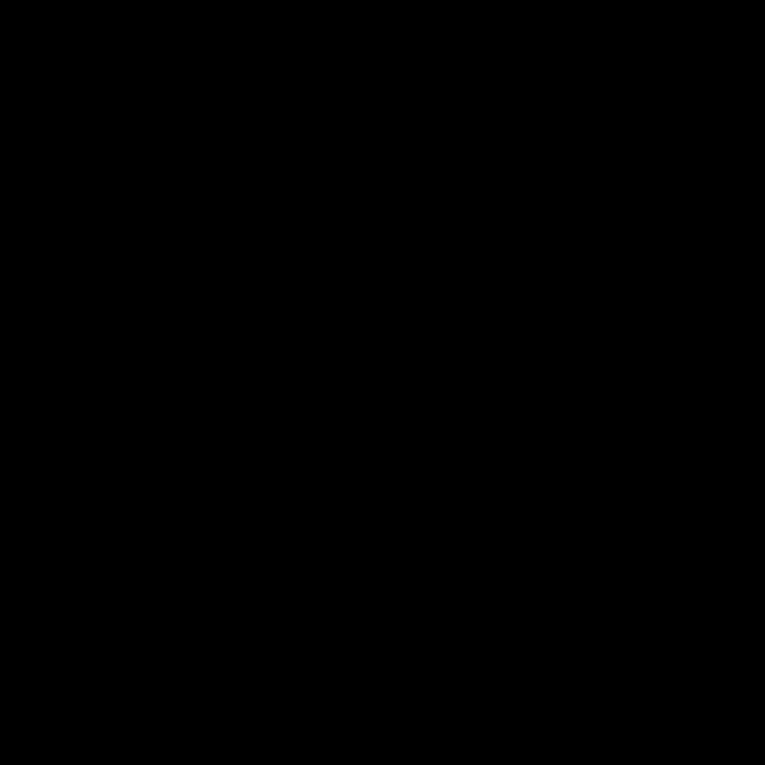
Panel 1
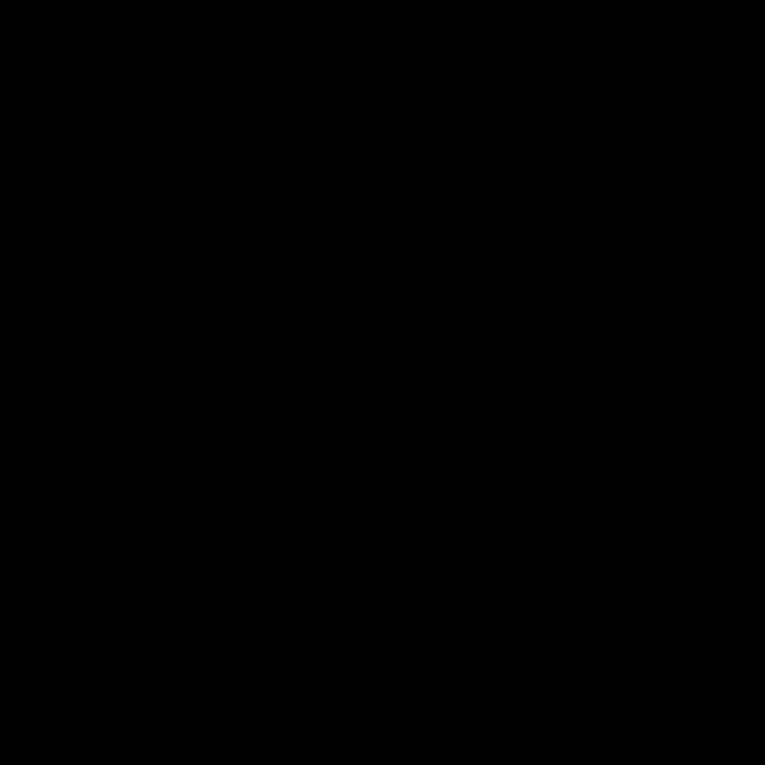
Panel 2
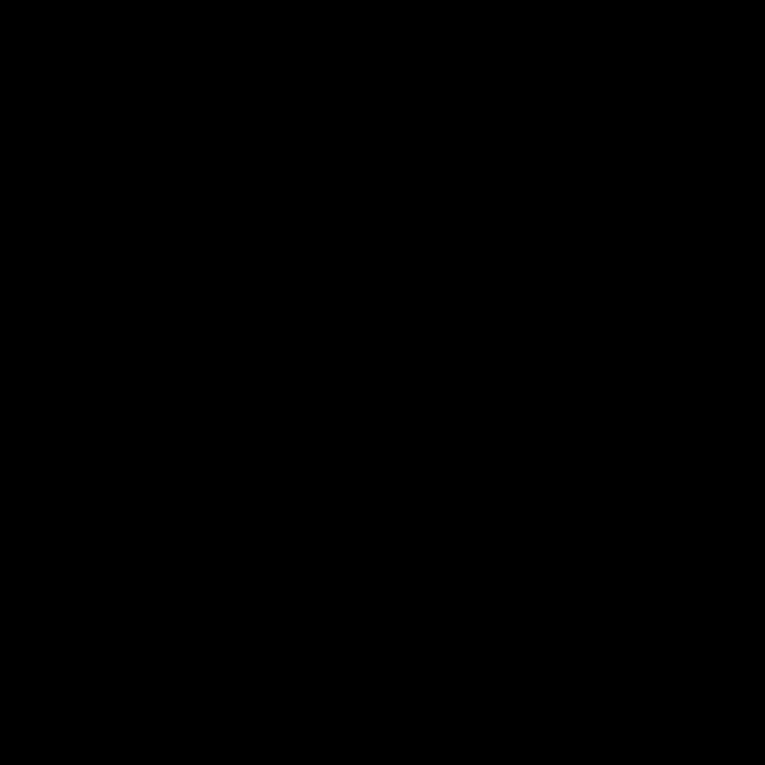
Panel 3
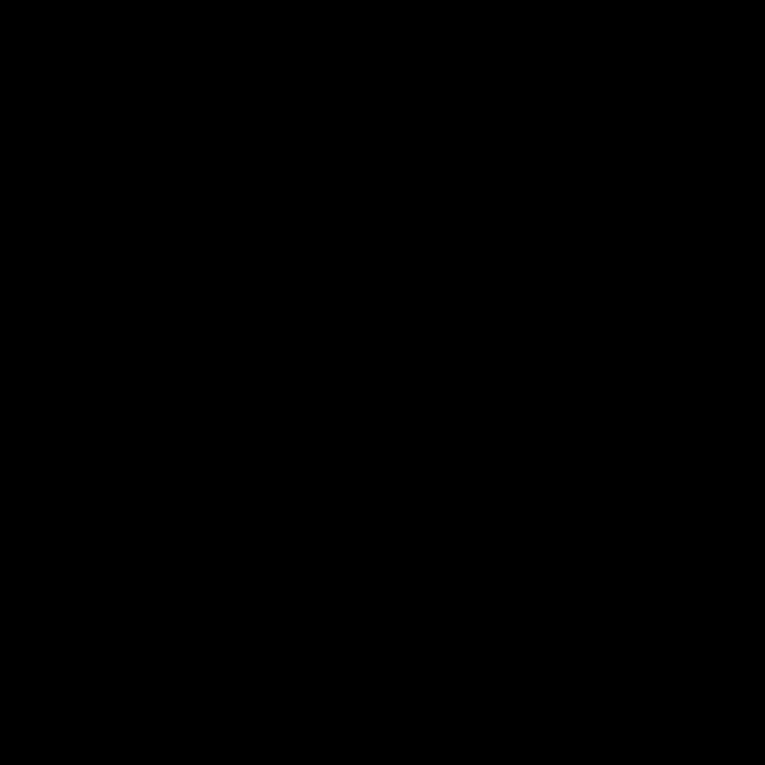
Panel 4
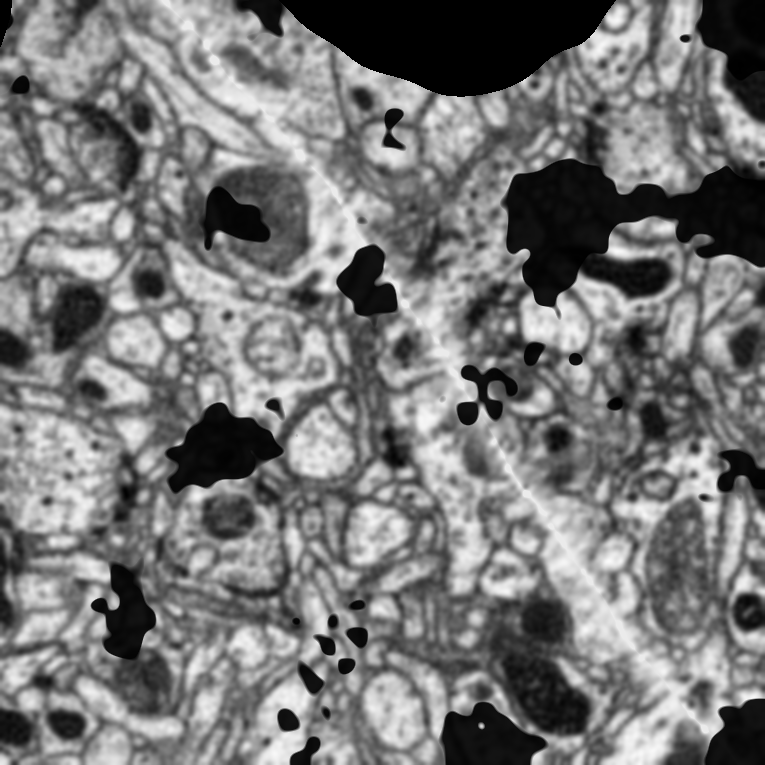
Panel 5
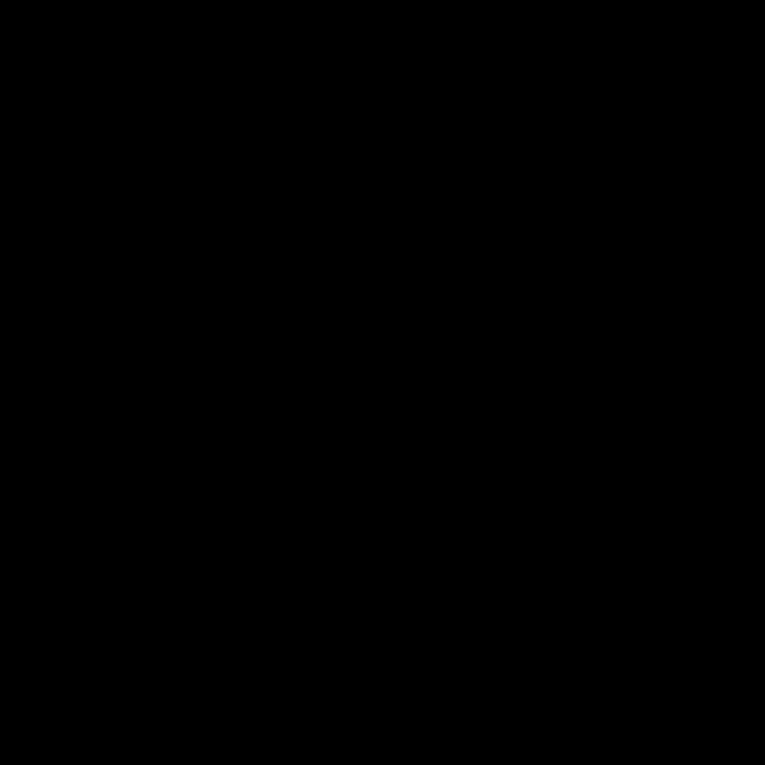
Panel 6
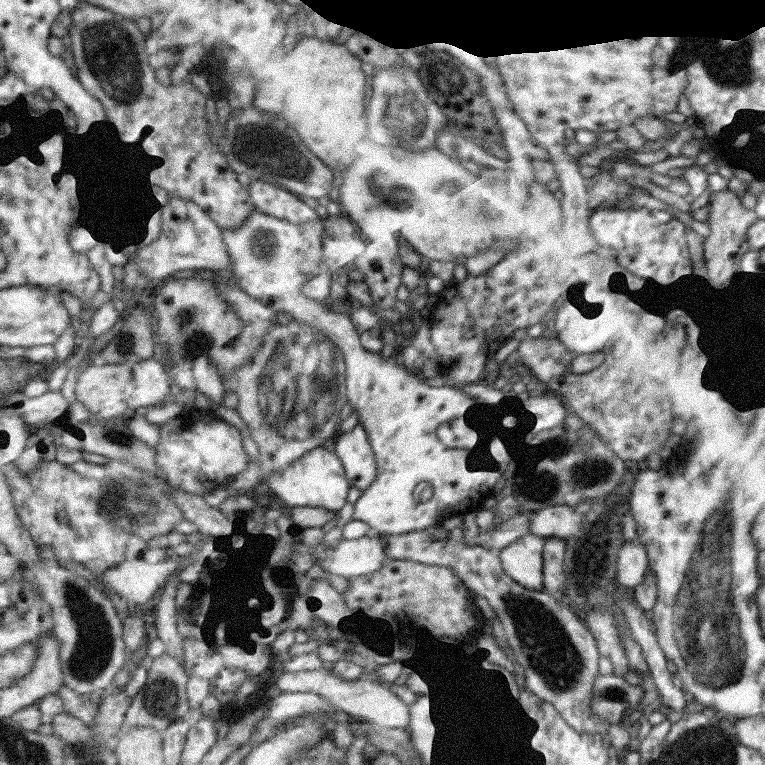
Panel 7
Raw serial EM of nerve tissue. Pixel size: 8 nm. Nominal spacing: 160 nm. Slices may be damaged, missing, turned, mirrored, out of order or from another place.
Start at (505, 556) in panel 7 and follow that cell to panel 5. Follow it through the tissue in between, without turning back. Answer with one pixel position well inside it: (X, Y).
(510, 576)

